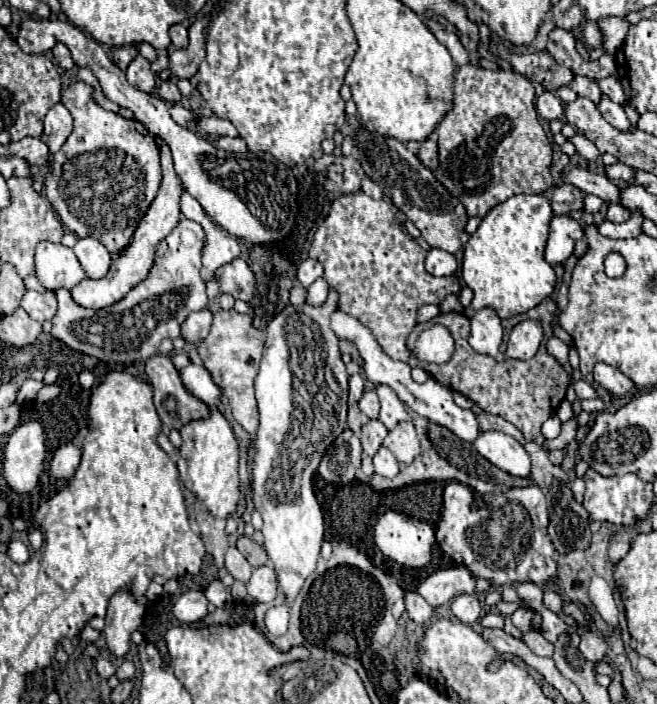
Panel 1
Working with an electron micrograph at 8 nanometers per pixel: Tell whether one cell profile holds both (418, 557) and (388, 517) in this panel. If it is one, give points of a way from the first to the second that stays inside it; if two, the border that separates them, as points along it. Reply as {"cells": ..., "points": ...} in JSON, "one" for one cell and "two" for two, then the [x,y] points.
{"cells":"one","points":[[393,521]]}

